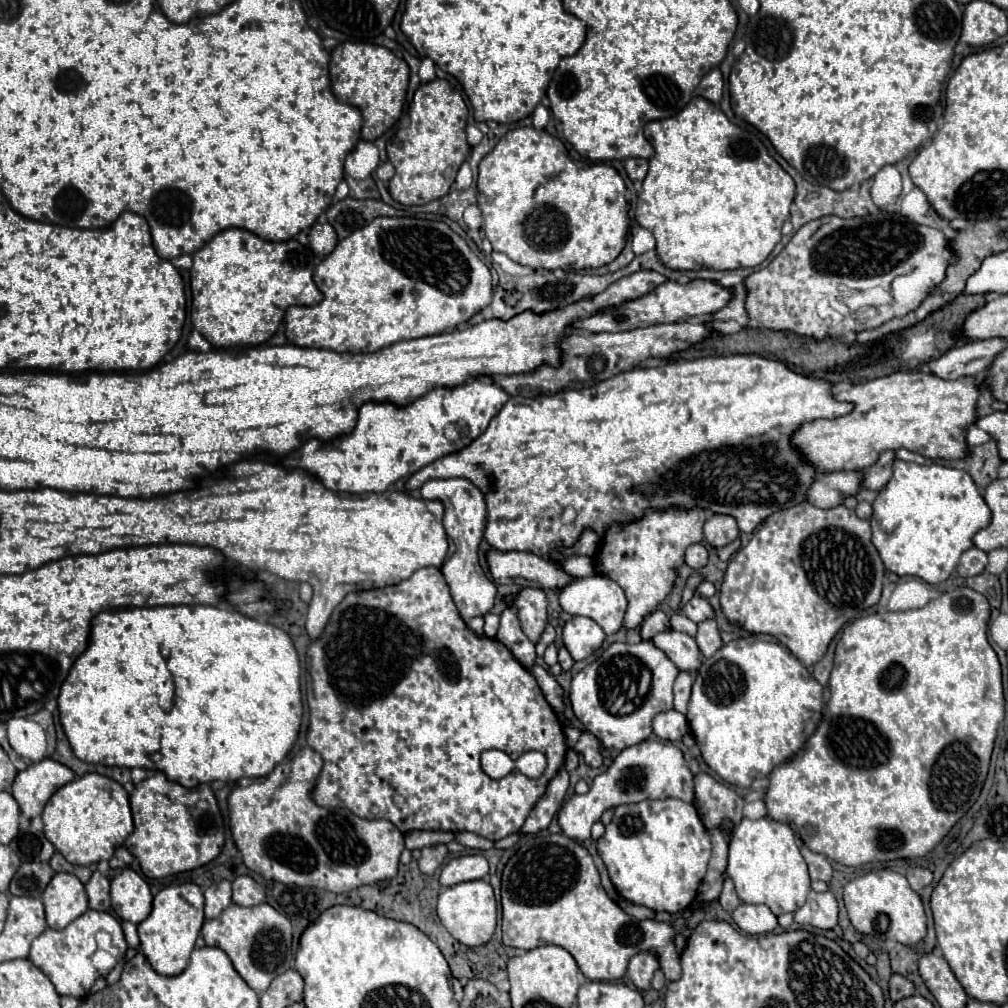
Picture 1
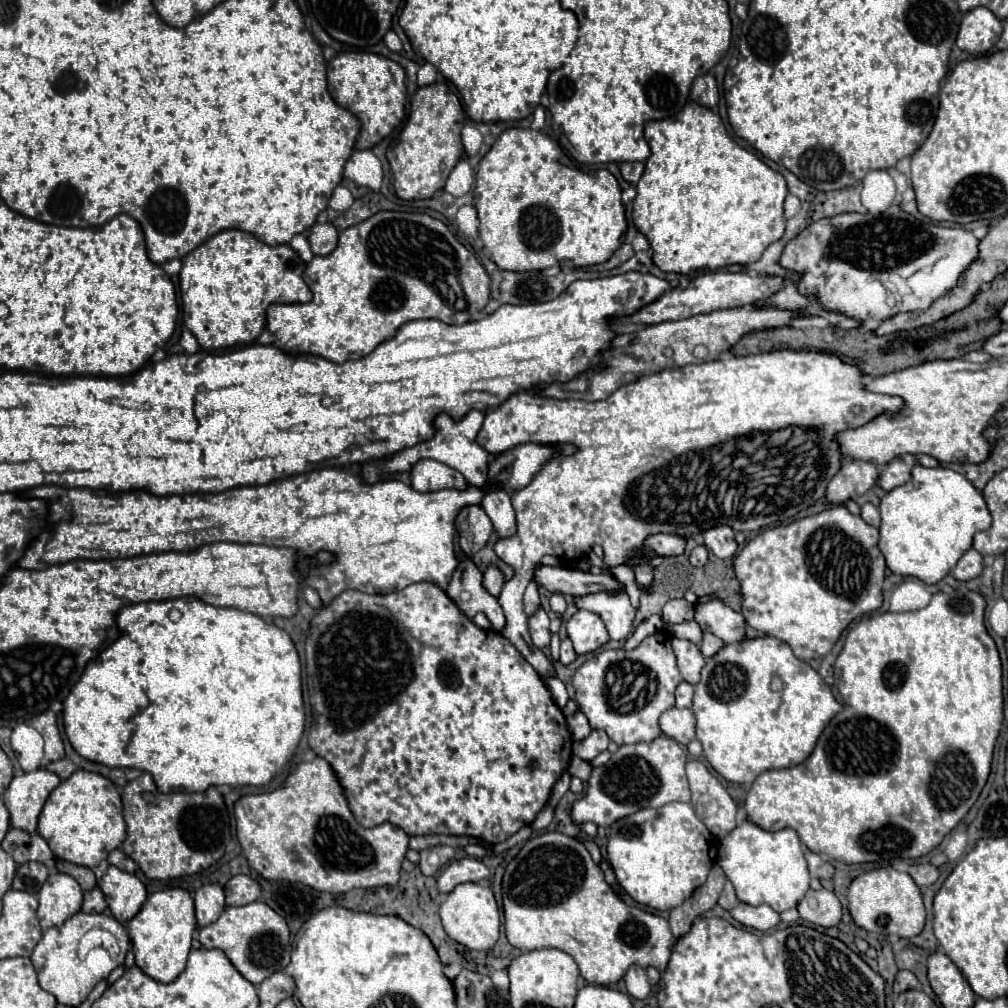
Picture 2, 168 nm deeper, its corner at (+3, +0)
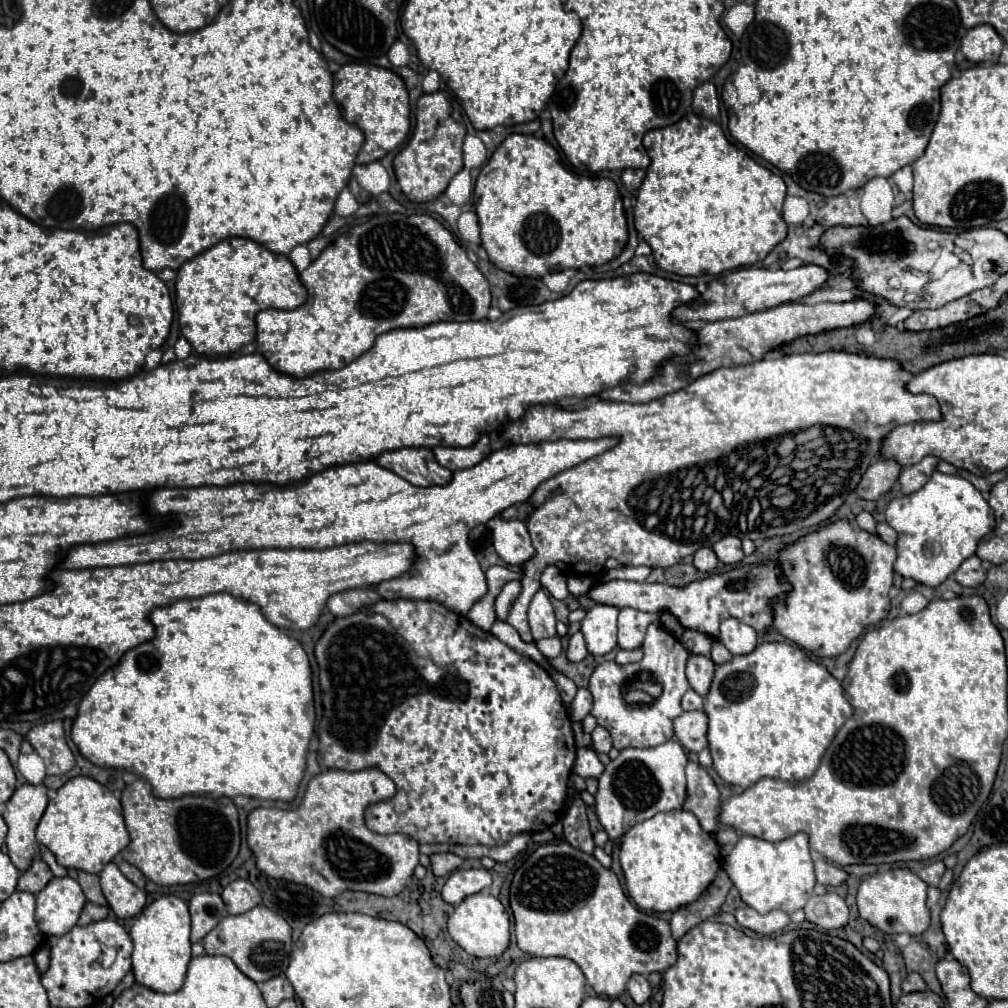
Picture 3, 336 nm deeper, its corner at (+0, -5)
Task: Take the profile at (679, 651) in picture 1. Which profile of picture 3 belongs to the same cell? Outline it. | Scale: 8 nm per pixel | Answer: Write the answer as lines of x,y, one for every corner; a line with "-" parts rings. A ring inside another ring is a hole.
690,655
688,663
686,663
686,677
690,687
698,693
698,695
706,695
714,677
714,661
710,657
704,655

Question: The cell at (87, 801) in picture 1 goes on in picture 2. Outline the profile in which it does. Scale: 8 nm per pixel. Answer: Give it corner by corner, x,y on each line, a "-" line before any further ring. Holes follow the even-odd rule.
77,770
61,782
47,798
41,814
37,832
47,840
53,854
61,860
93,868
107,860
109,852
121,846
127,834
123,820
123,804
117,786
101,776
87,770

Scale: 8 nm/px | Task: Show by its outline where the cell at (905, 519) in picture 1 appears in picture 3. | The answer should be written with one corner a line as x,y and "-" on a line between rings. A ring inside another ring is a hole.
938,471
920,491
892,499
886,509
886,521
898,533
898,559
894,565
896,573
900,573
902,577
912,577
914,581
928,587
936,587
946,577
950,577
964,559
976,553
978,541
994,529
994,513
982,493
960,475
944,475

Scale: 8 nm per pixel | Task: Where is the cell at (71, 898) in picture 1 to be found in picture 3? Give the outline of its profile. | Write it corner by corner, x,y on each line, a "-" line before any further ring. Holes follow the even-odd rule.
52,877
36,897
36,923
46,937
68,933
86,903
82,887
72,877

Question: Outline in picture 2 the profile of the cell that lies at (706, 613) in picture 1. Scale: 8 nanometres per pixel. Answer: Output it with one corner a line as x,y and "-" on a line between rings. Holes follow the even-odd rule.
707,600
695,604
695,622
719,636
725,644
733,644
745,638
745,620
739,612
733,612
719,600

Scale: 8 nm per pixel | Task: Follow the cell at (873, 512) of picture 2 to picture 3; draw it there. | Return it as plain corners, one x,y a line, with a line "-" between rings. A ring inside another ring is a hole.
878,523
878,535
880,535
880,539
886,541
888,545
896,545
896,541
898,541
896,531
894,531
888,523

